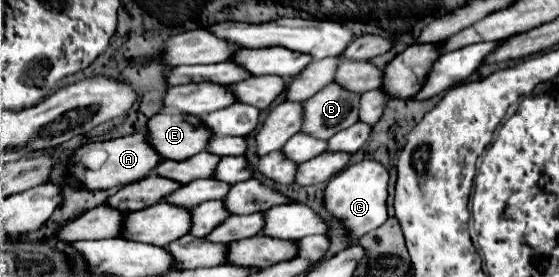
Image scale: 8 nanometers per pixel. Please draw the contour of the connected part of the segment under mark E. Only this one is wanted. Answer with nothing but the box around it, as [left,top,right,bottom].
[148,113,212,161]

